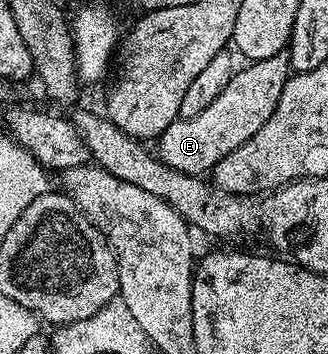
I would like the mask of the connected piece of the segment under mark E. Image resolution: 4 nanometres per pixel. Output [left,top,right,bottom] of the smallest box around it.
[157,53,292,175]

